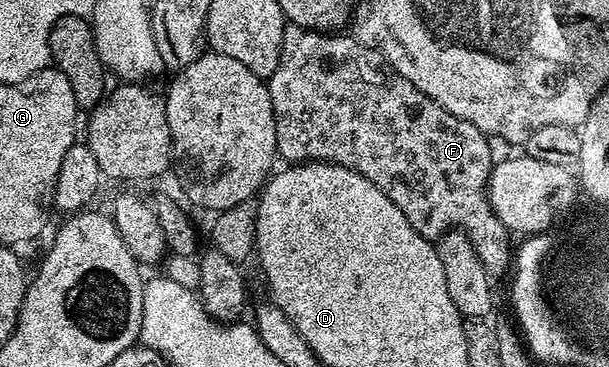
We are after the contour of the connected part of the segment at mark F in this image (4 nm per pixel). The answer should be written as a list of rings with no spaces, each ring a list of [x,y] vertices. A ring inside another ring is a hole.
[[[285,26],[284,44],[278,61],[278,69],[274,69],[274,73],[266,81],[270,101],[274,109],[277,156],[288,165],[297,163],[333,163],[366,177],[366,181],[374,181],[374,185],[378,185],[378,189],[382,189],[382,193],[386,193],[386,197],[390,197],[390,201],[394,201],[394,205],[398,205],[398,209],[402,209],[406,221],[410,221],[412,228],[422,238],[437,241],[448,231],[454,229],[462,231],[469,239],[470,245],[473,246],[474,253],[481,259],[486,275],[489,277],[495,277],[495,275],[507,276],[513,266],[514,243],[508,240],[510,232],[508,228],[502,225],[502,221],[494,213],[492,203],[488,199],[488,178],[491,177],[493,169],[487,144],[488,136],[483,135],[474,125],[470,125],[470,121],[466,121],[462,117],[454,117],[446,108],[440,106],[436,100],[426,97],[426,93],[422,93],[422,89],[418,89],[410,81],[406,81],[406,77],[402,77],[395,69],[389,67],[387,62],[375,50],[365,47],[359,38],[352,36],[351,39],[350,36],[344,34],[348,33],[325,33],[322,31],[309,31],[307,27]]]

